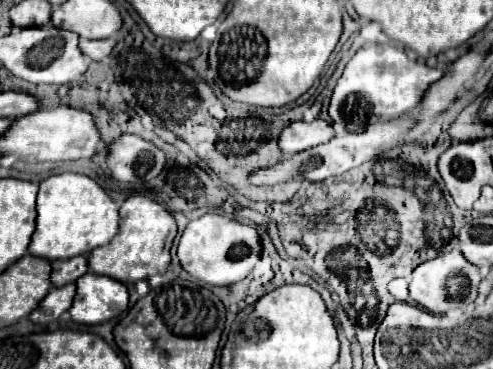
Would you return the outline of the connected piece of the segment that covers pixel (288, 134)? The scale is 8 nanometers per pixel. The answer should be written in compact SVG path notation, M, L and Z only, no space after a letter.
M317 118L313 122L299 120L299 122L293 122L283 128L277 144L283 154L291 156L293 152L301 152L305 148L313 148L317 144L323 144L325 140L331 140L333 134L335 134L333 128L321 118Z

